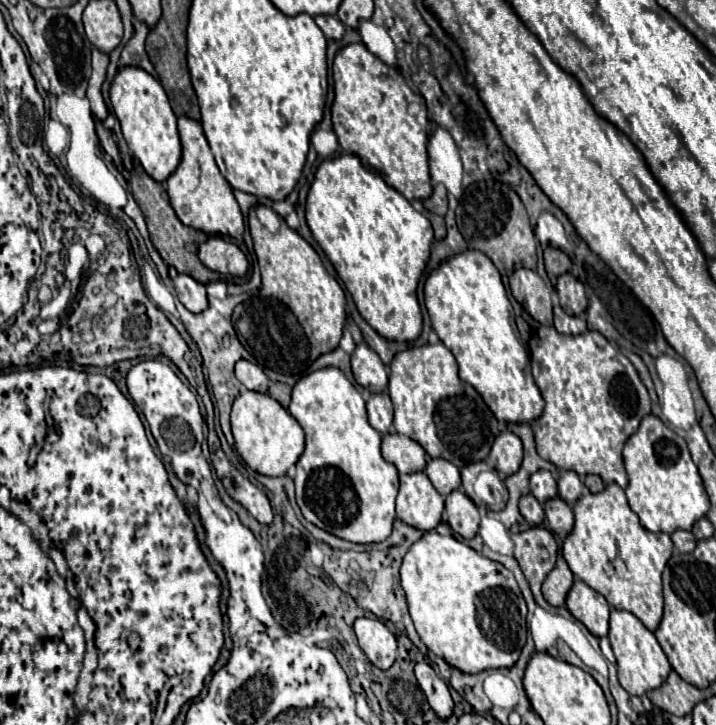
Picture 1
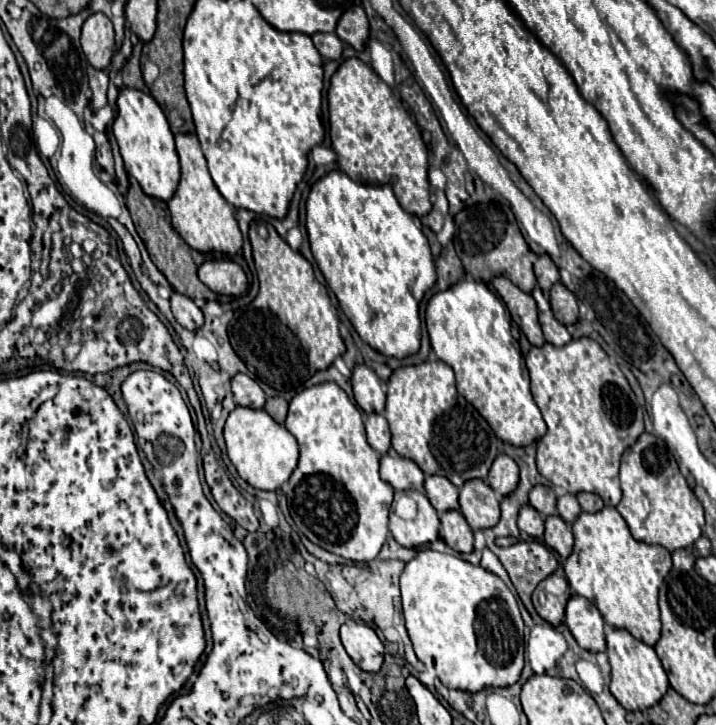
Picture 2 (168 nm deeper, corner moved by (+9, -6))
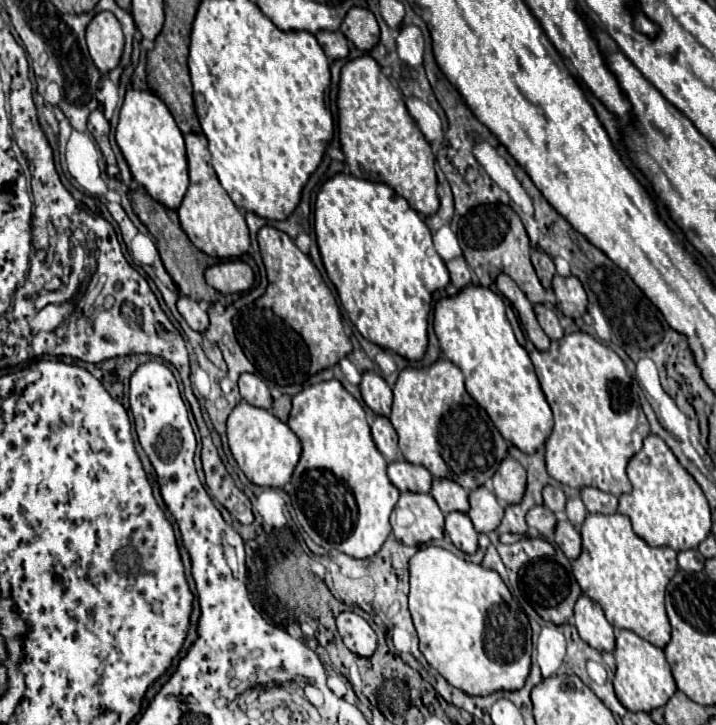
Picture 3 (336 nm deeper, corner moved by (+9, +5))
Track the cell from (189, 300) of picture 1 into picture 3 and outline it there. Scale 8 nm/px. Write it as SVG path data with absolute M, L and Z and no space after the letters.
M181 296L179 302L177 302L177 308L179 308L181 316L187 320L187 324L195 332L205 332L209 328L209 316L195 300L191 300L187 296Z

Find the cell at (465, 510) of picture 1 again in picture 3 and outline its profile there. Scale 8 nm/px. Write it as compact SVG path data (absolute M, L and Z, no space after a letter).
M449 512L445 516L445 532L451 538L451 542L463 550L465 554L477 552L477 532L471 524L471 518L463 512Z

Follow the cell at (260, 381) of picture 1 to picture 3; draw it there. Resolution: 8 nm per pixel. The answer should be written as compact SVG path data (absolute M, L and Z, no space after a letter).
M241 374L239 390L241 390L243 400L249 402L251 406L269 410L271 404L273 404L273 398L271 398L271 392L267 388L266 381L261 377L255 376L255 374Z

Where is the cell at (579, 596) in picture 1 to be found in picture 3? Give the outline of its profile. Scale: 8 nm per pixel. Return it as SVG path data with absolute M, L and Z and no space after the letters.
M581 596L575 604L575 628L579 636L599 652L615 650L615 630L607 622L601 606L593 602L589 596Z

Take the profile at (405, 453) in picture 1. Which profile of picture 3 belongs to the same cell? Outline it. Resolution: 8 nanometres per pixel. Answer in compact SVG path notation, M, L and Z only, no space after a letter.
M397 460L387 466L389 480L399 488L399 492L419 492L429 494L433 476L427 468L409 464L407 460Z

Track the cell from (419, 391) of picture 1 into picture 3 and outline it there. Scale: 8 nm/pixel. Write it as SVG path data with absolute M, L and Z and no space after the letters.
M437 360L427 370L413 370L413 368L403 370L399 374L397 384L393 386L393 396L395 400L389 420L397 430L399 450L403 458L411 464L425 466L435 478L453 480L471 492L483 486L497 472L503 458L507 458L507 444L503 436L497 432L487 412L467 394L463 372L449 360Z

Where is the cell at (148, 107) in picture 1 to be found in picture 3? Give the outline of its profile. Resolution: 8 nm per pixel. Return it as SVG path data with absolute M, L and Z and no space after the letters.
M141 90L127 92L117 124L117 144L129 164L133 178L145 186L147 194L163 206L177 210L189 186L187 154L183 134L159 96Z

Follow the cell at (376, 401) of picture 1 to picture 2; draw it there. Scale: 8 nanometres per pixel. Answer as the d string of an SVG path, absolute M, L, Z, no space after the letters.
M371 413L367 415L365 421L365 429L367 429L367 441L373 449L377 449L381 455L385 455L389 451L389 441L391 441L391 433L389 433L389 425L387 419L381 413Z

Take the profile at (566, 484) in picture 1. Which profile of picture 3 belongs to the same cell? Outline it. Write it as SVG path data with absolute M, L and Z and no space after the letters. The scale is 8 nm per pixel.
M569 498L567 500L567 518L569 518L569 522L575 526L575 528L579 528L581 524L583 524L583 520L585 520L585 516L587 516L587 510L585 510L585 504L577 498L577 500L573 500L573 498Z

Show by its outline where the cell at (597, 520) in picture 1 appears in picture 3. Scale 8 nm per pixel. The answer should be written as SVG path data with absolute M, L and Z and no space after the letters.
M589 514L581 526L583 552L573 562L573 574L591 600L595 600L619 630L631 630L653 646L665 648L671 640L671 624L665 614L665 590L677 572L677 552L651 548L633 530L623 514Z

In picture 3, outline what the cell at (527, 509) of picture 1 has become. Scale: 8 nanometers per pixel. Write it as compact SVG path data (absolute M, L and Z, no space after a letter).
M535 506L535 508L531 508L529 514L527 514L527 524L529 524L529 528L537 530L543 538L553 540L557 518L555 518L555 514L553 514L549 508L545 508L545 506Z

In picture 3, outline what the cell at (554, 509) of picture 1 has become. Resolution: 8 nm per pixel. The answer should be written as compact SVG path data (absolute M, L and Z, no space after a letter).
M559 522L555 530L555 544L569 560L575 560L581 552L581 534L571 522Z

